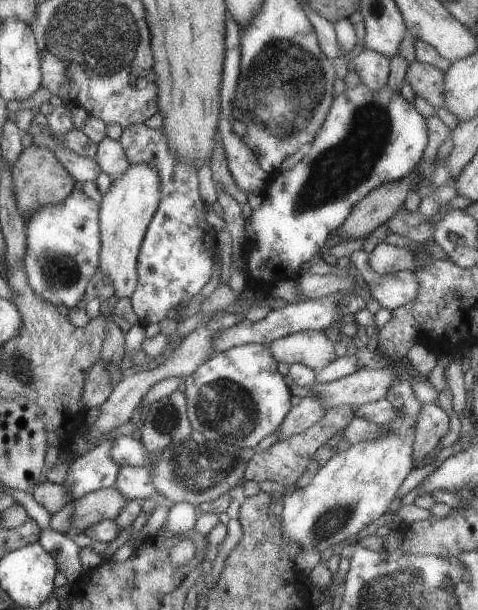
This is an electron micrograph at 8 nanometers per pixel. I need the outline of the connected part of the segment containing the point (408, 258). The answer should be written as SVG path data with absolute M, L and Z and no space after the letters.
M378 242L374 249L366 255L365 260L368 269L372 269L374 273L388 275L404 269L414 270L416 253L412 247L403 249L385 242Z

